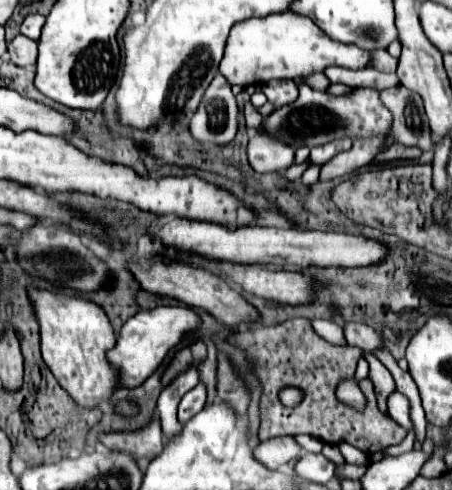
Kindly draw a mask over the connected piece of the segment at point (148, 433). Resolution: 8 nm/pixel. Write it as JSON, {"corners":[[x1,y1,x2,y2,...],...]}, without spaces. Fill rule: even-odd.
{"corners":[[156,415,142,431,134,431,134,433,106,433,106,435,100,435,100,441,110,451,118,449,122,453,132,455,134,459,142,459,146,455,156,457,164,449,162,429,160,429,160,423,158,423]]}

